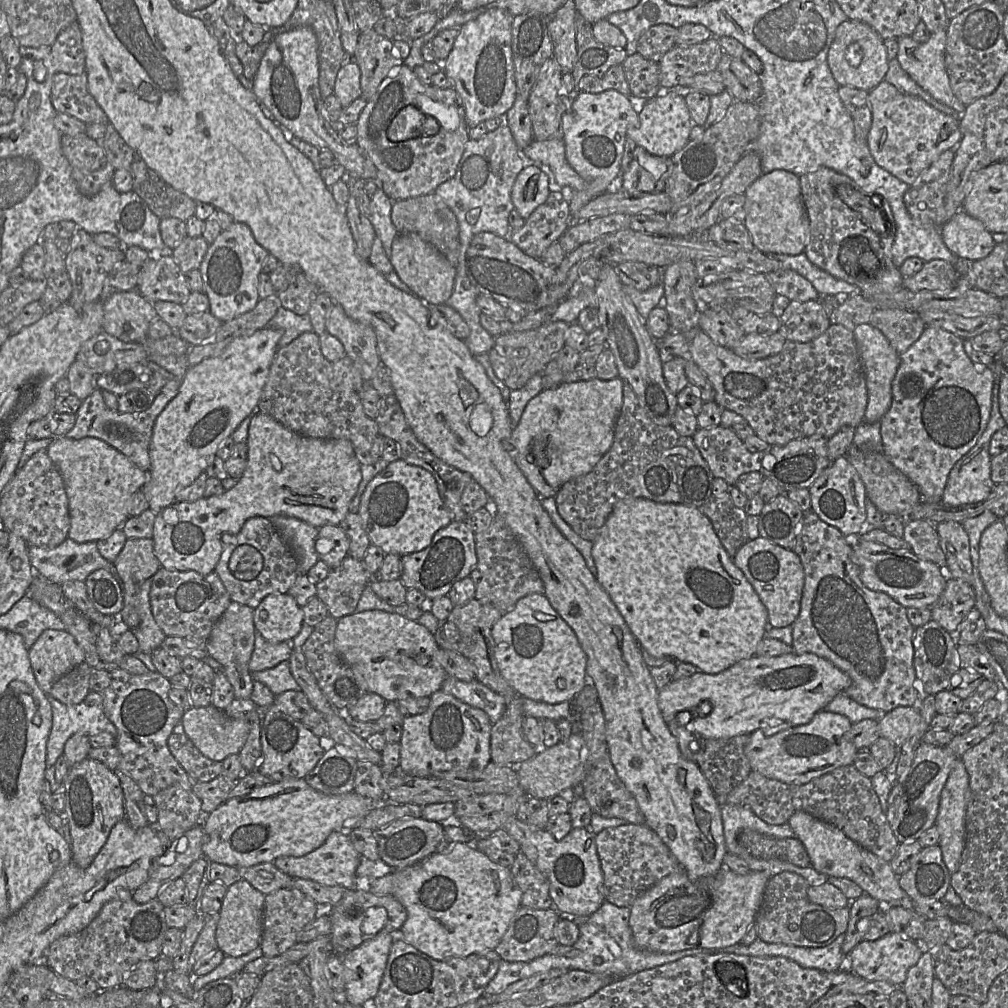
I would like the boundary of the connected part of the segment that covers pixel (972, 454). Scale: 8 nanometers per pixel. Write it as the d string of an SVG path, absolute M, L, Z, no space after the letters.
M995 376L992 389L991 415L986 429L971 450L960 458L949 472L941 499L947 505L959 506L982 501L988 497L995 485L991 479L990 463L992 456L989 454L990 440L999 429L1007 426L999 410L999 384L1000 379Z

